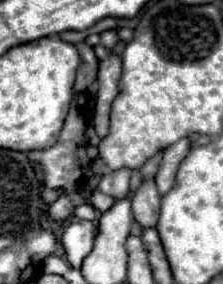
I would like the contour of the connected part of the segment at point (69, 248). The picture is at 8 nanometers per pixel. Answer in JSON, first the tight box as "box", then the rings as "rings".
{"box":[63,220,95,268],"rings":[[[89,220],[69,224],[63,232],[63,248],[67,252],[67,260],[73,268],[81,268],[83,258],[91,252],[93,242],[95,242],[95,224]]]}

